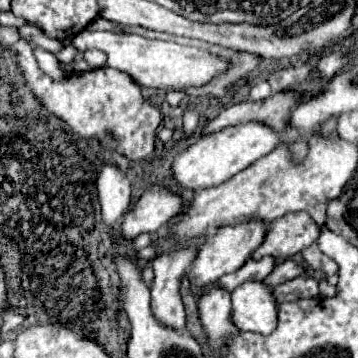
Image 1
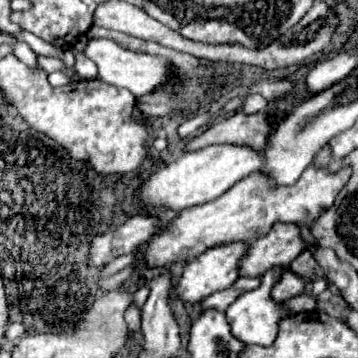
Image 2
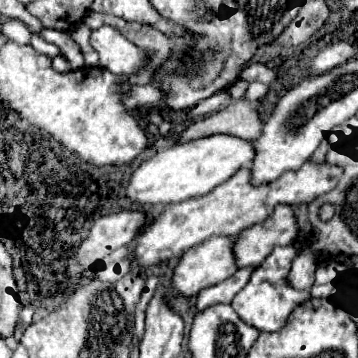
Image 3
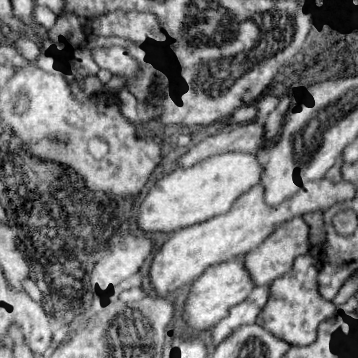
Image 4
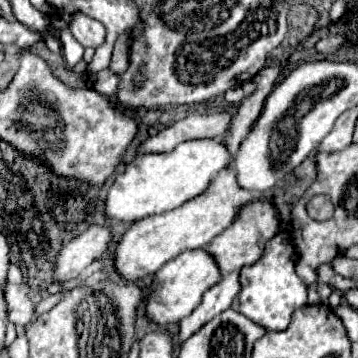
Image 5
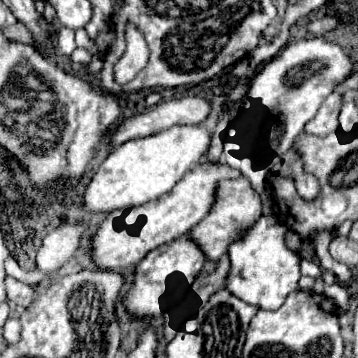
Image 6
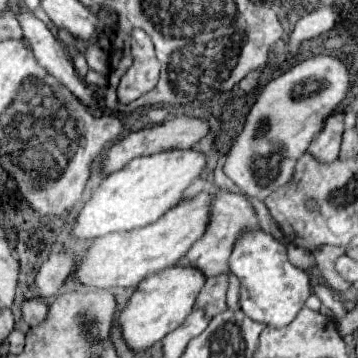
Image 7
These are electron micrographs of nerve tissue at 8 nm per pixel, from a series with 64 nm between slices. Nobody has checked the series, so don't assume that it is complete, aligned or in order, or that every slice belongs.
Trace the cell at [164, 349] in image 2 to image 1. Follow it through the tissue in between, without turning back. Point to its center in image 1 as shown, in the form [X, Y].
[170, 267]

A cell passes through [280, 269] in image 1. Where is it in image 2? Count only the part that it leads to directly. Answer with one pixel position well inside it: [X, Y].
[290, 285]

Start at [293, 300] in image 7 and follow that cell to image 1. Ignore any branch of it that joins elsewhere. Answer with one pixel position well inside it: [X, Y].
[254, 309]

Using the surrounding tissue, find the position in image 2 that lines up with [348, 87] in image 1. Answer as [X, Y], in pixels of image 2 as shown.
[343, 101]

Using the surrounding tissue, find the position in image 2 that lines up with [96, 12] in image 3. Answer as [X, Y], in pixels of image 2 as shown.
[92, 25]

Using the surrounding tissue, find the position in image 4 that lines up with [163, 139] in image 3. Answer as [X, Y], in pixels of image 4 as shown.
[182, 157]

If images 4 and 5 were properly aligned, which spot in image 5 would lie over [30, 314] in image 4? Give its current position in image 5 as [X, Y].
[5, 290]

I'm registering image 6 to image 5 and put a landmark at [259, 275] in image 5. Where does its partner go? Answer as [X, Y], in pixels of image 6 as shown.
[252, 257]

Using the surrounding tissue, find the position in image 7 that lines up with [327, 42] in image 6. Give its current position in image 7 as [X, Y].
[336, 61]

